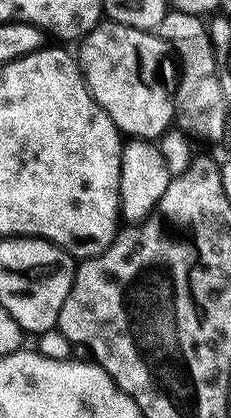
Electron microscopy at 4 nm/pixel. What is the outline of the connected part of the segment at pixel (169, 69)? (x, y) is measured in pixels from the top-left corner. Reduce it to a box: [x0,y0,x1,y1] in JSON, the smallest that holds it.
[78,21,177,141]

